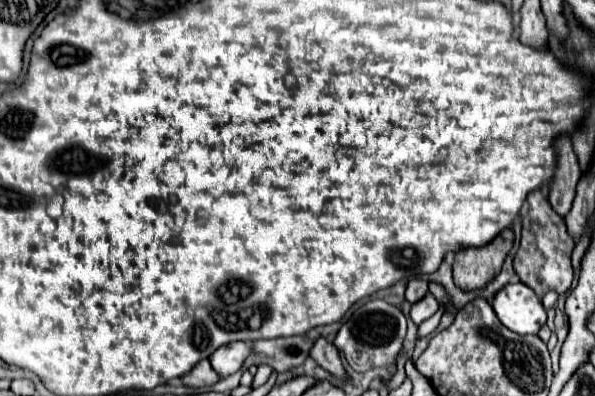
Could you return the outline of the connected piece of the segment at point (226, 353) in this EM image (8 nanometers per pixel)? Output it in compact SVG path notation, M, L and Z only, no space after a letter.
M232 342L232 344L218 348L208 360L210 360L210 366L214 368L214 372L224 378L224 376L240 370L240 366L244 364L248 354L250 354L250 346L246 342Z

